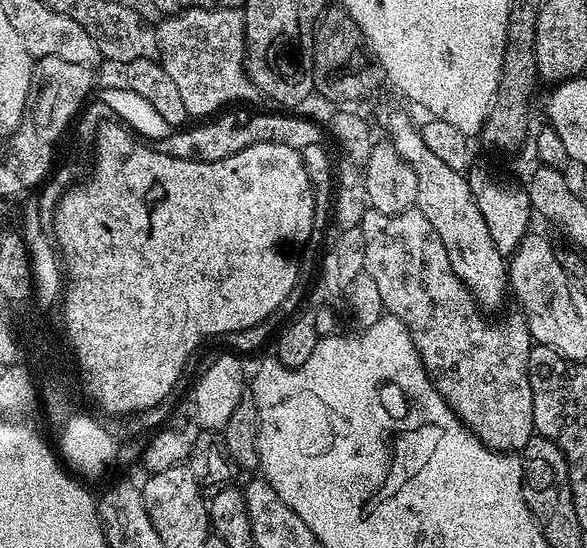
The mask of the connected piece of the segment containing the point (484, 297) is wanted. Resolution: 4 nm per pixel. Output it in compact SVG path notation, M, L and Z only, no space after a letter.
M394 110L386 118L386 130L390 133L389 145L416 172L416 188L418 201L416 208L436 228L436 236L444 244L444 252L448 252L448 264L452 264L452 272L460 276L460 280L470 290L470 295L477 300L483 311L491 312L502 301L508 298L508 262L504 254L498 250L492 240L488 224L477 207L469 186L467 175L456 168L448 168L424 144L421 129L402 110Z

